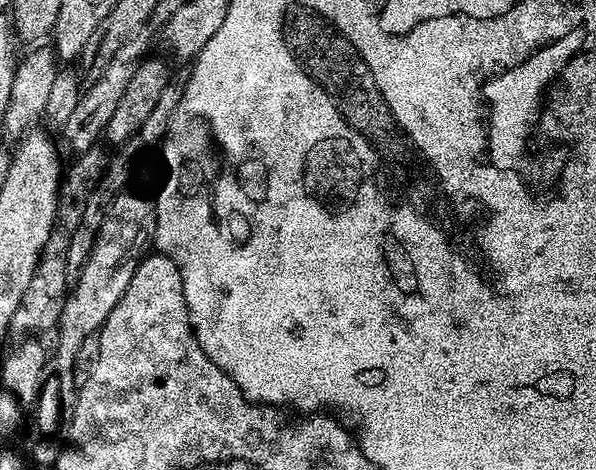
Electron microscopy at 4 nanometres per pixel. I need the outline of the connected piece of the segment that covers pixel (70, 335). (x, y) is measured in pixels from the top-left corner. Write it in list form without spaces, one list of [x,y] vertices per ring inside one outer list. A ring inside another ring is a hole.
[[[131,191],[120,192],[113,206],[109,206],[101,222],[101,230],[97,230],[97,242],[93,242],[93,250],[63,303],[63,314],[57,325],[59,337],[55,340],[55,352],[53,348],[43,384],[39,387],[39,400],[33,409],[35,428],[42,438],[61,438],[66,441],[70,437],[79,397],[77,380],[75,384],[75,359],[78,358],[83,343],[98,333],[109,314],[113,314],[113,306],[121,302],[139,261],[152,243],[155,234],[154,199],[150,195],[142,196],[139,192]]]

